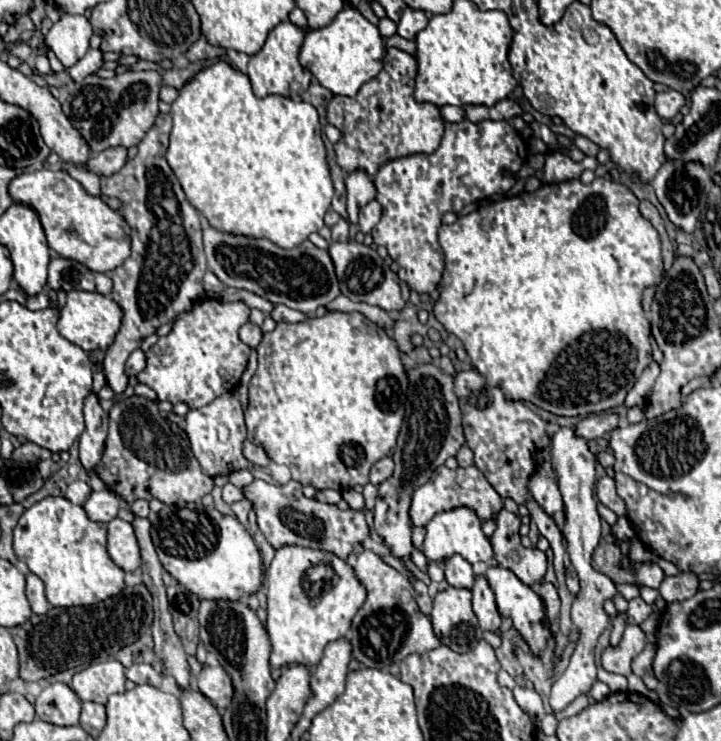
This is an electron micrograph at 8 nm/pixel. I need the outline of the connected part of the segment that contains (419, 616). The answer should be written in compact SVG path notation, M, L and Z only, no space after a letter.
M362 550L358 554L354 574L366 588L366 602L354 616L346 634L354 660L366 668L388 670L390 664L400 664L410 654L422 654L440 646L440 640L432 632L430 618L424 616L414 602L414 588L408 578L384 564L372 550Z

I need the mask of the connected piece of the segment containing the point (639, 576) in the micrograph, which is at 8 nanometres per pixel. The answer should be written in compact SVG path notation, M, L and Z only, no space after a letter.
M656 562L640 564L640 566L634 568L632 580L638 582L638 584L644 584L644 586L650 586L650 588L658 588L660 582L664 580L664 572Z

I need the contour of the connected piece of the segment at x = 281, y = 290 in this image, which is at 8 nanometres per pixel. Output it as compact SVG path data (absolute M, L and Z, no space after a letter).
M206 220L202 222L202 228L208 268L226 286L250 290L270 300L272 304L284 304L308 316L312 316L318 306L326 306L336 296L340 296L338 278L330 254L326 250L316 248L310 240L302 242L292 250L284 250L280 246L274 246L266 238L244 238L214 230L206 224Z

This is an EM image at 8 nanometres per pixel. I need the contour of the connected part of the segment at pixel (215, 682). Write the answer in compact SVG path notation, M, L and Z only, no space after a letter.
M204 666L196 678L196 688L218 710L224 710L232 700L232 684L222 666Z

